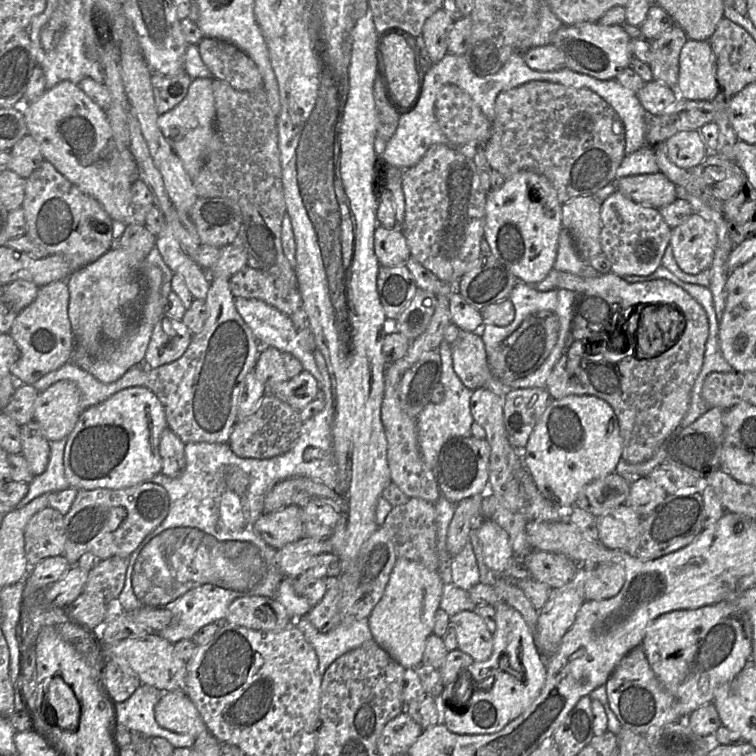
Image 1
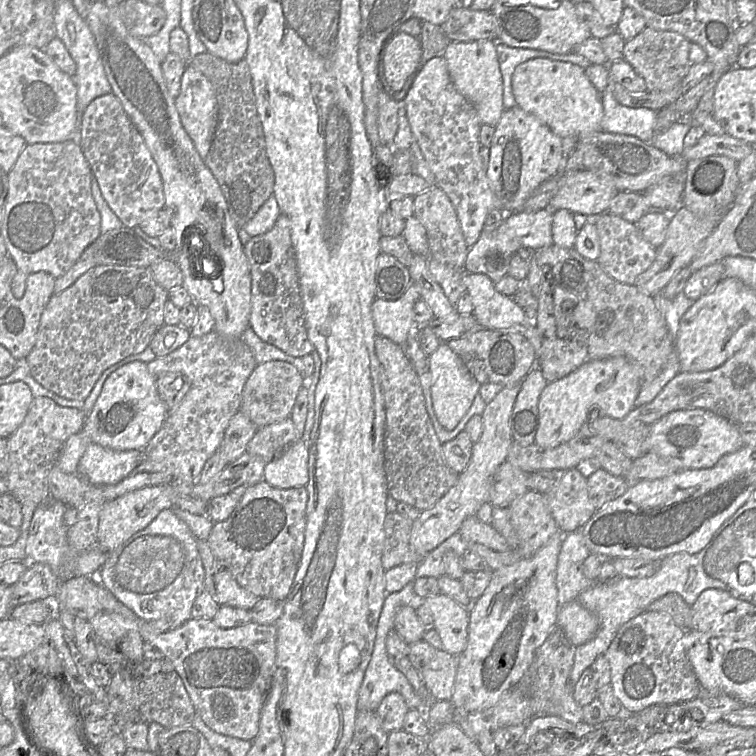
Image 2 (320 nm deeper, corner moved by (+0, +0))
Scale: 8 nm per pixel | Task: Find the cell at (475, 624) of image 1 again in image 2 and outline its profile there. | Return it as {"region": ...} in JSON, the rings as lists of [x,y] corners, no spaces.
{"region":[[[439,593],[423,599],[431,610],[434,629],[438,632],[442,650],[458,656],[466,648],[469,637],[469,611],[451,597]]]}

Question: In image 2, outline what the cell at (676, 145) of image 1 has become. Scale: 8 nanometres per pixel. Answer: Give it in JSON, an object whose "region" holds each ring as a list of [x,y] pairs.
{"region":[[[705,133],[705,135],[694,146],[684,148],[680,158],[684,163],[684,169],[686,163],[690,160],[705,158],[713,155],[727,156],[729,158],[732,158],[736,162],[739,162],[747,157],[750,153],[752,153],[754,148],[755,147],[753,147],[752,145],[749,145],[748,143],[736,139],[726,133],[723,135],[710,135]]]}

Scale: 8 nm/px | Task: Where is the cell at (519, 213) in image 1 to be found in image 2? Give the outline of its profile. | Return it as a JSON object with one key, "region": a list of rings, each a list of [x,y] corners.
{"region":[[[518,106],[505,109],[495,127],[494,136],[489,147],[490,158],[487,168],[487,178],[493,191],[502,201],[505,213],[517,212],[540,184],[561,173],[567,153],[573,151],[577,141],[576,138],[565,138],[563,140],[536,116]]]}

